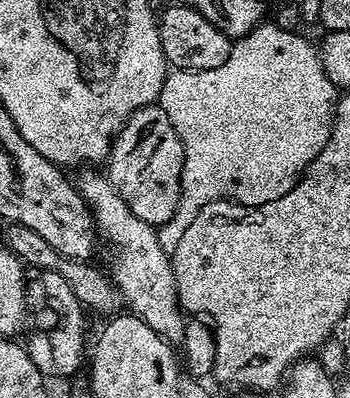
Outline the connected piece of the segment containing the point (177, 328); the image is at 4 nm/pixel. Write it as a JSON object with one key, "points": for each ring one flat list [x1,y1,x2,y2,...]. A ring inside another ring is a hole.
{"points":[[84,170,80,177,75,177,76,189,88,203,92,211,92,223,101,241,112,247,112,272,110,280,120,294,121,301,128,304,127,311,137,316,150,330,154,330,163,340,173,346,184,343,185,313,180,307,180,299,176,293,174,270,170,254,162,250,158,242,156,228,142,222,126,202,118,194,118,190,108,181,107,175,100,170]]}

